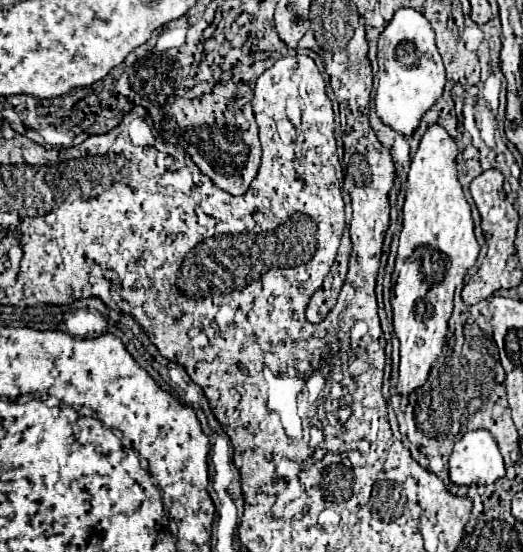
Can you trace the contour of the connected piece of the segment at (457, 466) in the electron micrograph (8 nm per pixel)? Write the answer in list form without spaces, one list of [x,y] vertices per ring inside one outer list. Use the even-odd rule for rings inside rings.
[[[488,430],[466,432],[450,454],[448,472],[456,486],[482,486],[500,480],[504,460],[492,434]]]

